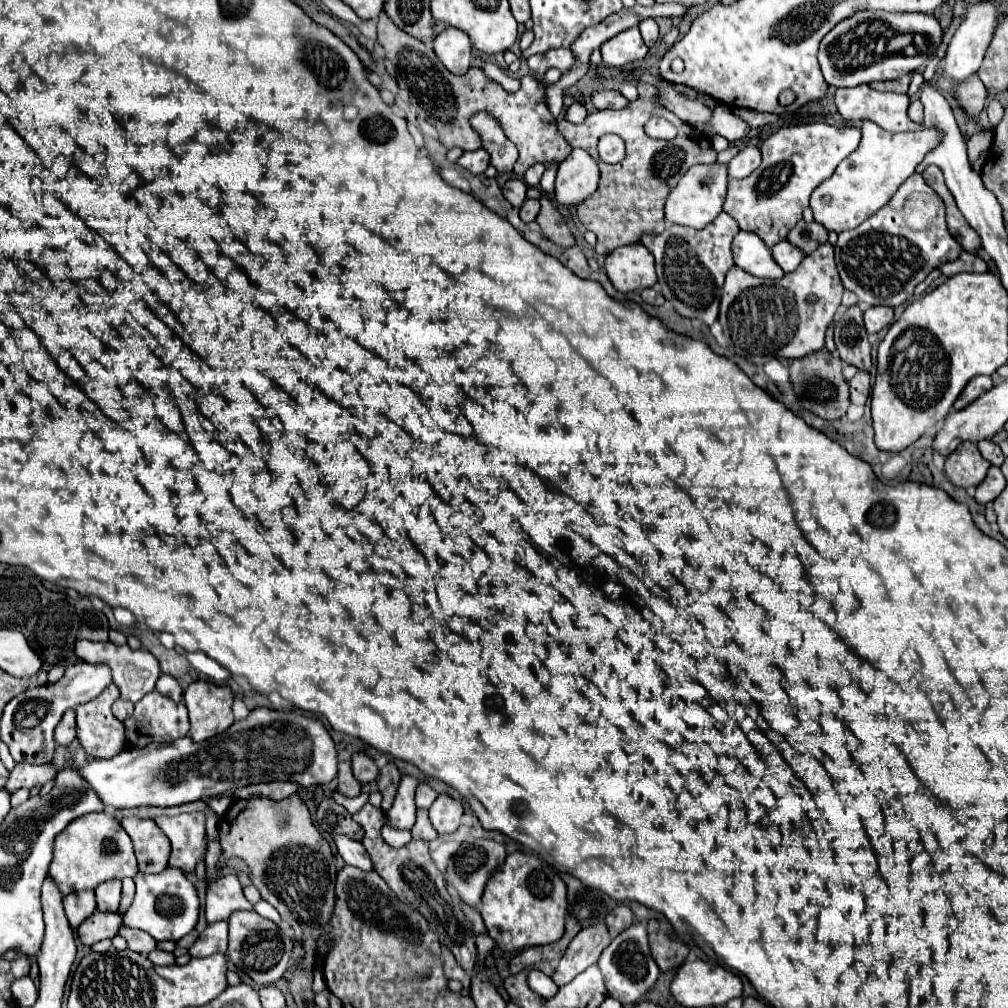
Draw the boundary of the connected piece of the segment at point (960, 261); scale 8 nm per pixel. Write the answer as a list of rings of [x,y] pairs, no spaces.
[[[962,252],[954,262],[946,262],[944,266],[940,266],[942,274],[946,276],[954,276],[954,274],[960,274],[960,272],[988,272],[988,266],[986,262],[976,256],[976,254],[970,254],[970,252]]]

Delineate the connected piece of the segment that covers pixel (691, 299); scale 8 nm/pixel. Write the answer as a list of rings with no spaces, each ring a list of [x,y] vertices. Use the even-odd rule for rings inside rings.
[[[722,212],[714,222],[702,230],[672,224],[662,234],[642,234],[640,242],[654,254],[658,286],[666,300],[670,300],[678,314],[686,318],[700,318],[704,324],[718,320],[718,306],[724,286],[724,276],[734,264],[730,254],[732,238],[738,234],[738,224]]]

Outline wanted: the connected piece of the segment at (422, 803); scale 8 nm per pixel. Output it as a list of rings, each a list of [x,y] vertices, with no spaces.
[[[418,784],[418,788],[416,788],[416,806],[418,808],[430,808],[432,806],[432,800],[436,798],[438,794],[428,786],[428,784]]]

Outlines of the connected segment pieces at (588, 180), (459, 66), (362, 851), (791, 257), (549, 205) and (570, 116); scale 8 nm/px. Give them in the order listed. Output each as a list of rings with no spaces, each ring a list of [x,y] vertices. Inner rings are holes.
[[[572,150],[558,168],[556,202],[574,206],[598,188],[598,164],[586,150]]]
[[[448,26],[442,34],[436,36],[434,52],[450,72],[458,76],[468,72],[472,42],[466,32],[460,32],[458,28]]]
[[[336,836],[334,842],[338,846],[338,854],[344,858],[346,864],[350,864],[354,868],[360,868],[364,872],[372,872],[374,870],[374,864],[370,860],[370,854],[366,852],[366,848],[360,842],[350,840],[346,836]]]
[[[788,240],[778,242],[778,244],[772,248],[772,256],[774,256],[774,260],[782,266],[784,272],[792,272],[792,270],[798,268],[798,264],[806,258],[806,254],[804,254],[800,248],[796,248],[794,244],[790,244]]]
[[[542,196],[542,198],[540,198],[540,204],[542,204],[542,210],[540,210],[536,222],[540,224],[542,234],[544,234],[548,240],[552,240],[554,244],[574,246],[576,240],[574,240],[570,228],[566,226],[564,216],[558,212],[556,204],[554,204],[548,196]]]
[[[580,102],[572,104],[572,106],[566,110],[566,120],[572,122],[572,124],[582,124],[582,122],[586,120],[586,108],[584,108]]]

